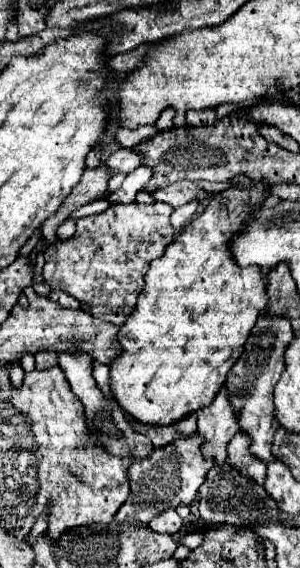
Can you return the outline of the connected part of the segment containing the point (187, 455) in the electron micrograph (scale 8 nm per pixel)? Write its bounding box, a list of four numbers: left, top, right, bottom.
[114,434,212,526]

